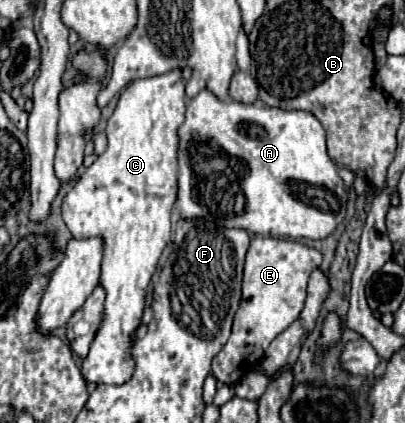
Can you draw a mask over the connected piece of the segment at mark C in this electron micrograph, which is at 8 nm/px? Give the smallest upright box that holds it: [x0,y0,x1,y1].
[63,68,185,384]

